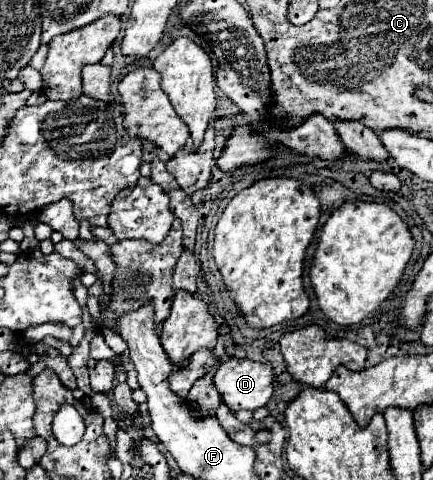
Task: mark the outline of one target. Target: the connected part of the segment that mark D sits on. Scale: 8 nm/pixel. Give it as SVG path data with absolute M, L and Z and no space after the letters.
M249 358L225 360L215 376L215 388L231 412L257 410L265 406L273 394L273 368Z

